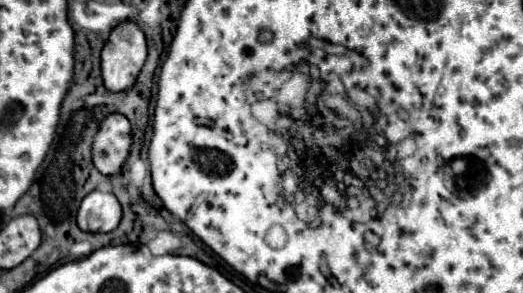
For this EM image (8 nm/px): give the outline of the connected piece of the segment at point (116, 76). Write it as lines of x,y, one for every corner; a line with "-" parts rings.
134,21
118,23
102,47
100,67
106,89
124,91
132,87
146,61
146,37

